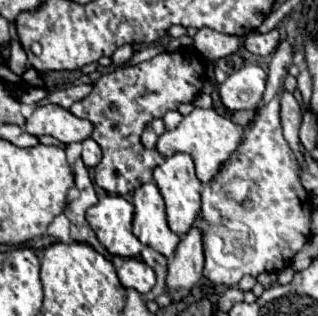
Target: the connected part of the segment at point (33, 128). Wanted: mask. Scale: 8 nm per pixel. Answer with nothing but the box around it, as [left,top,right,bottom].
[24,105,92,145]

